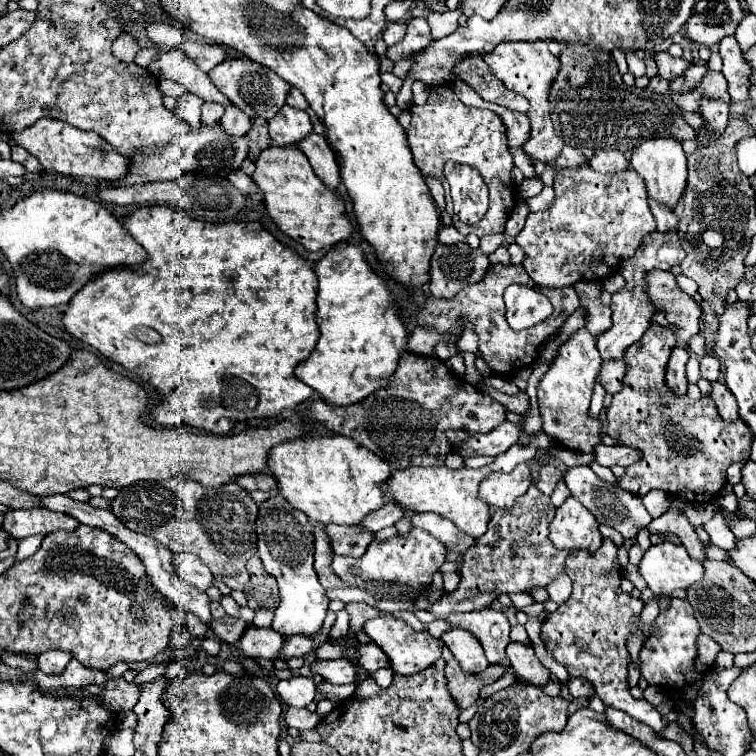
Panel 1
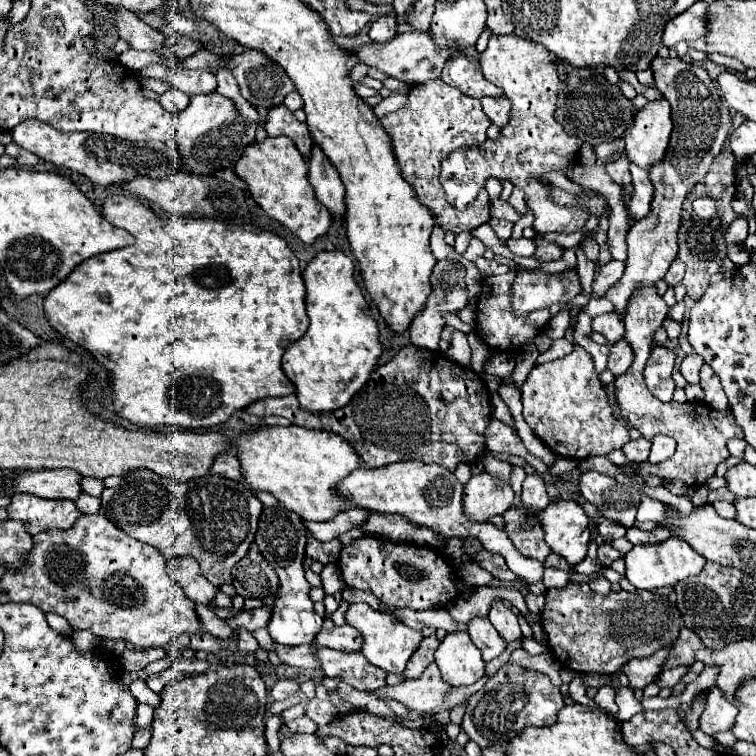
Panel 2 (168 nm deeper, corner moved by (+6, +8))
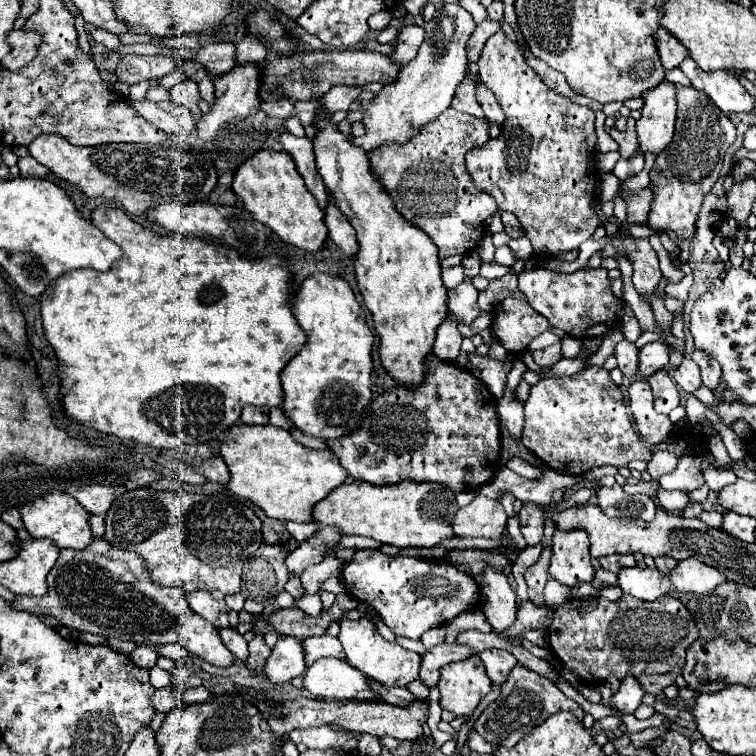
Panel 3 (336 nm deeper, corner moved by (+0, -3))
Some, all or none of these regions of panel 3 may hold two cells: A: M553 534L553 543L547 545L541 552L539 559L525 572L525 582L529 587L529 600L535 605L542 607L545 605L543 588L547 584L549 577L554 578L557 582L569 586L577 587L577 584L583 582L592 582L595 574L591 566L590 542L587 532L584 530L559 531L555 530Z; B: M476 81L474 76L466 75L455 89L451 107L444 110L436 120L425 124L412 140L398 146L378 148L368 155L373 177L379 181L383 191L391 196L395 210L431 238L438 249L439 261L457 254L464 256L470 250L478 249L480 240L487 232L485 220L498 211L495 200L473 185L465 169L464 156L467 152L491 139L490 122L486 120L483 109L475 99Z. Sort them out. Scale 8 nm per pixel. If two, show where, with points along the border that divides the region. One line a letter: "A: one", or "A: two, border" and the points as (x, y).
A: two, border (550, 545), (551, 555), (547, 569), (547, 573), (550, 576)
B: two, border (449, 107), (467, 113), (485, 119)

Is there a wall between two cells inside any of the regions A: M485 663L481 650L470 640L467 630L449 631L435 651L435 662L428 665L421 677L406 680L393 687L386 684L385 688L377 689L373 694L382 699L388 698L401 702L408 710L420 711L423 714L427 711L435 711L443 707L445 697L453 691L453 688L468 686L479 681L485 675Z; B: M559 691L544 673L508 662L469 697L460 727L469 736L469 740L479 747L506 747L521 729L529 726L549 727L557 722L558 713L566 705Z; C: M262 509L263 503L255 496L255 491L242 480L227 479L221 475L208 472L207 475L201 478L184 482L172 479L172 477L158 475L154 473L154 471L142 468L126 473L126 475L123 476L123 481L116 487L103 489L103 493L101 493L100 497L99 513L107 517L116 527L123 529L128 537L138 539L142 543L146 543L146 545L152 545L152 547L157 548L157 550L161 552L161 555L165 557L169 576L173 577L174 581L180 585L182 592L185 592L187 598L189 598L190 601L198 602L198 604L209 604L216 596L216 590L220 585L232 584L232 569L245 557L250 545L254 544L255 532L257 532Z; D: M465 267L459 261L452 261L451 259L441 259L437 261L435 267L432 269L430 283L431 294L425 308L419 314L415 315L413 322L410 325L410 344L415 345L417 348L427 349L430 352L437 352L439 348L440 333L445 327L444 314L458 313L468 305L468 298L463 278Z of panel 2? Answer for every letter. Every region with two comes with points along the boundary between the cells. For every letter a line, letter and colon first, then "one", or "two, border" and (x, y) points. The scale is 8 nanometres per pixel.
A: two, border (436, 661), (441, 677), (452, 688)
B: one
C: two, border (166, 560), (175, 556), (190, 555), (197, 562), (200, 572), (216, 588)
D: one

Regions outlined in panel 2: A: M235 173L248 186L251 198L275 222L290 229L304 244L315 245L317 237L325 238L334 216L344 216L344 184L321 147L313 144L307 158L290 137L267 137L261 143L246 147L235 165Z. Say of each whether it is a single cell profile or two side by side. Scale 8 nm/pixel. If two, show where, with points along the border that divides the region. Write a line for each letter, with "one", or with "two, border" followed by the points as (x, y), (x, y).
A: two, border (306, 158), (307, 177), (314, 194), (333, 216)

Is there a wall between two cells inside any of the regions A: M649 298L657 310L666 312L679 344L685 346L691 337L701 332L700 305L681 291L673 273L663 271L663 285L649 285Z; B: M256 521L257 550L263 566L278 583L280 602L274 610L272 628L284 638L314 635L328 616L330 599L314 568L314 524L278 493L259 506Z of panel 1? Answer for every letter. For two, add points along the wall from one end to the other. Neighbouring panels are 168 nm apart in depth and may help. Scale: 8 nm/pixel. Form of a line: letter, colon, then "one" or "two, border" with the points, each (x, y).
A: one
B: one

